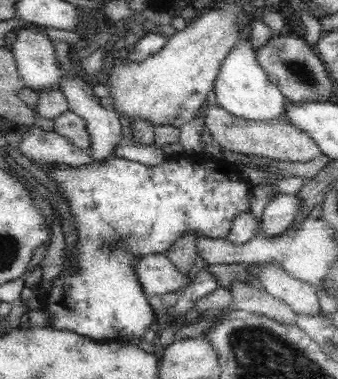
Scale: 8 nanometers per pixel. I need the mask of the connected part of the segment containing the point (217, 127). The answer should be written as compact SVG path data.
M217 104L207 109L204 126L207 126L213 140L219 144L221 149L229 152L291 162L309 162L322 155L320 147L309 136L309 133L292 125L287 117L255 122L255 120L233 116Z

